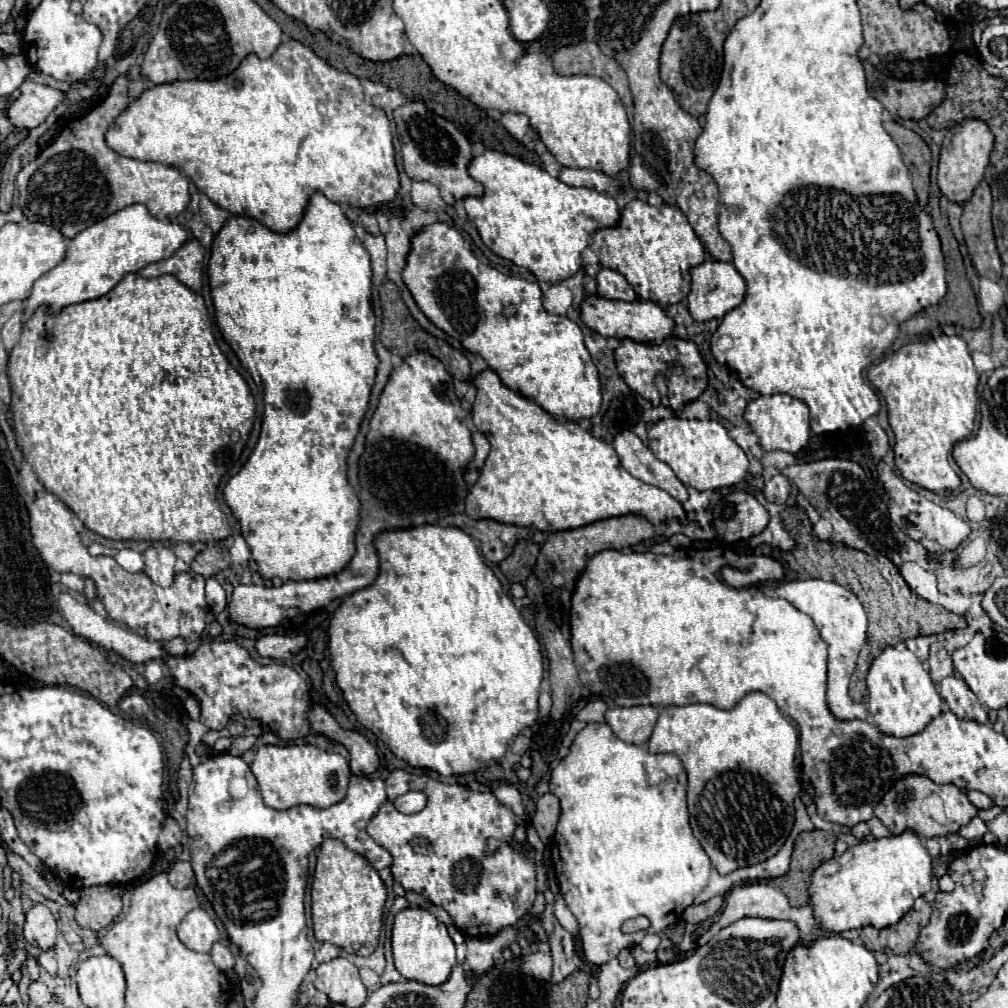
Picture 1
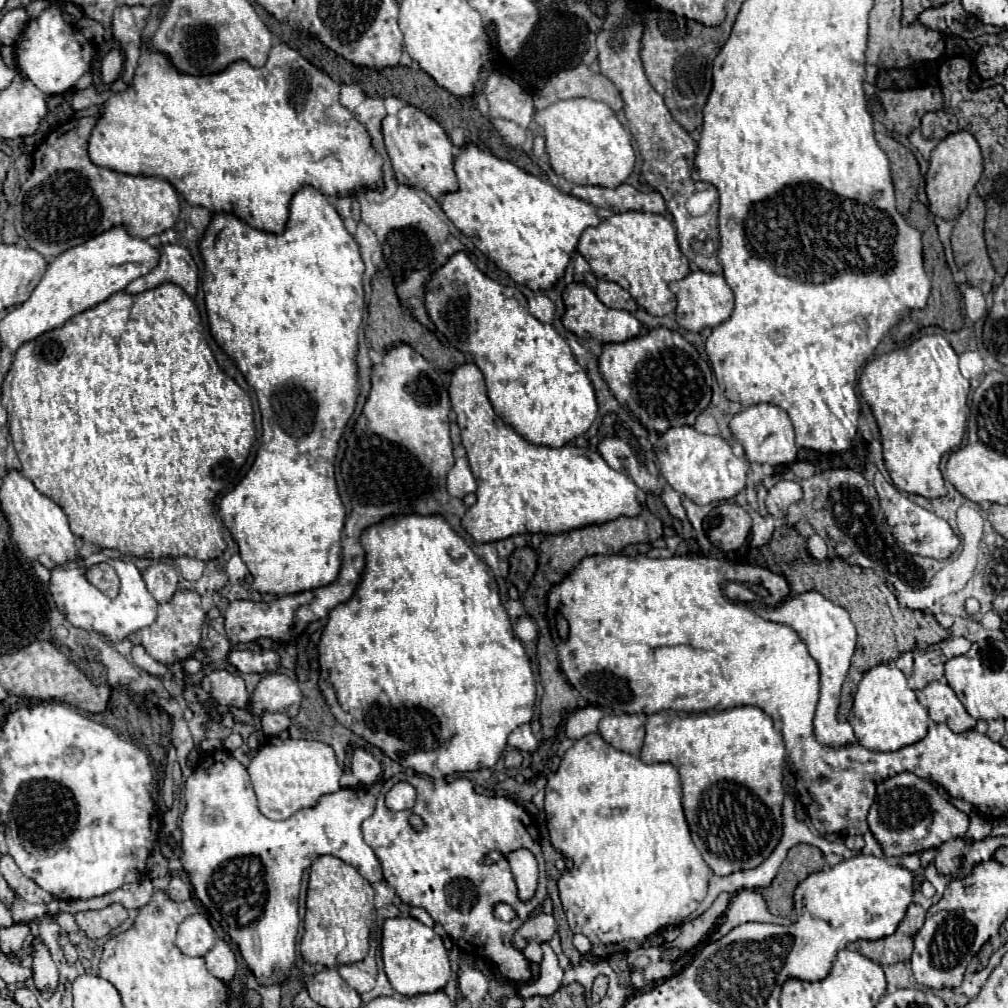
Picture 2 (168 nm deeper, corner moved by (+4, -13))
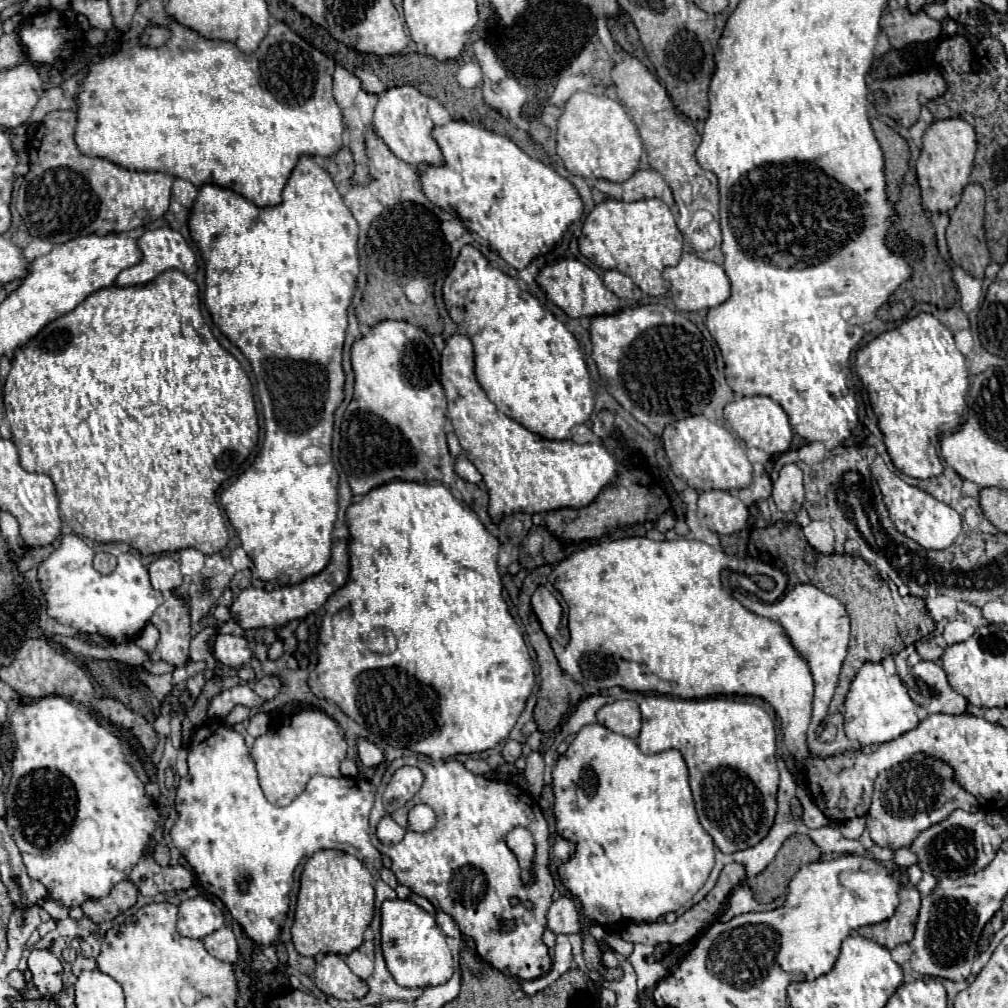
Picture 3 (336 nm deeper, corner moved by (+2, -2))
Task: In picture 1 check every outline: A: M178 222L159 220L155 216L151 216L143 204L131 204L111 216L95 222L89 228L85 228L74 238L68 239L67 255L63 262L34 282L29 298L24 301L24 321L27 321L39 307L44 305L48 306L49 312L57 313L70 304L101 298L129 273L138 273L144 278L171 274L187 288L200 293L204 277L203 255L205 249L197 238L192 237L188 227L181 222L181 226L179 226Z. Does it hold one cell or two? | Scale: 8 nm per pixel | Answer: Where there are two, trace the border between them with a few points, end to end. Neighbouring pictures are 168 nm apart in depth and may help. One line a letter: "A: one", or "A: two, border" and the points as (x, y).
A: two, border (191, 236), (168, 257), (148, 263), (137, 272)

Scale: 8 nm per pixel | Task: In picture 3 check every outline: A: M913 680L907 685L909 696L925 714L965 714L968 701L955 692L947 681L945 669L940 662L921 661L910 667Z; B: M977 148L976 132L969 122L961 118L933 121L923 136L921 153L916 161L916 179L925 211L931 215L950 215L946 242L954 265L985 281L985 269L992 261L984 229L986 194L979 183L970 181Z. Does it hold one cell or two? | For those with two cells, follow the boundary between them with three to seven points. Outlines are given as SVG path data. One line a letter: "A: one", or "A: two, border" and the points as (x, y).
A: one
B: two, border (970, 181), (962, 189), (956, 206), (949, 214)

